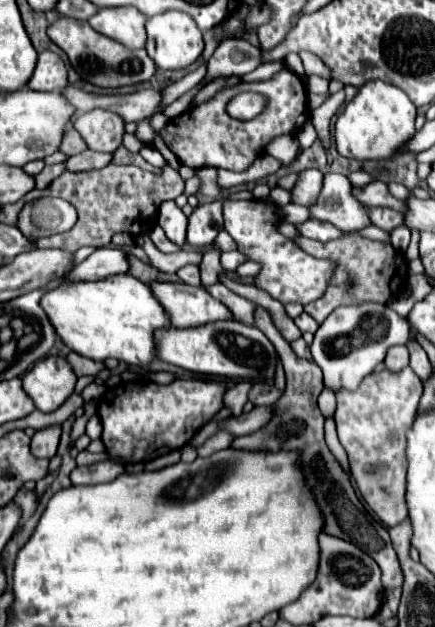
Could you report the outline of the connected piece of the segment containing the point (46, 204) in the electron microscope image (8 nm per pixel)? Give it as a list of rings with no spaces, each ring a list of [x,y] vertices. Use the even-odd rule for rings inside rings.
[[[39,198],[21,208],[17,228],[35,244],[37,238],[71,230],[75,222],[77,212],[69,202],[61,198]]]

